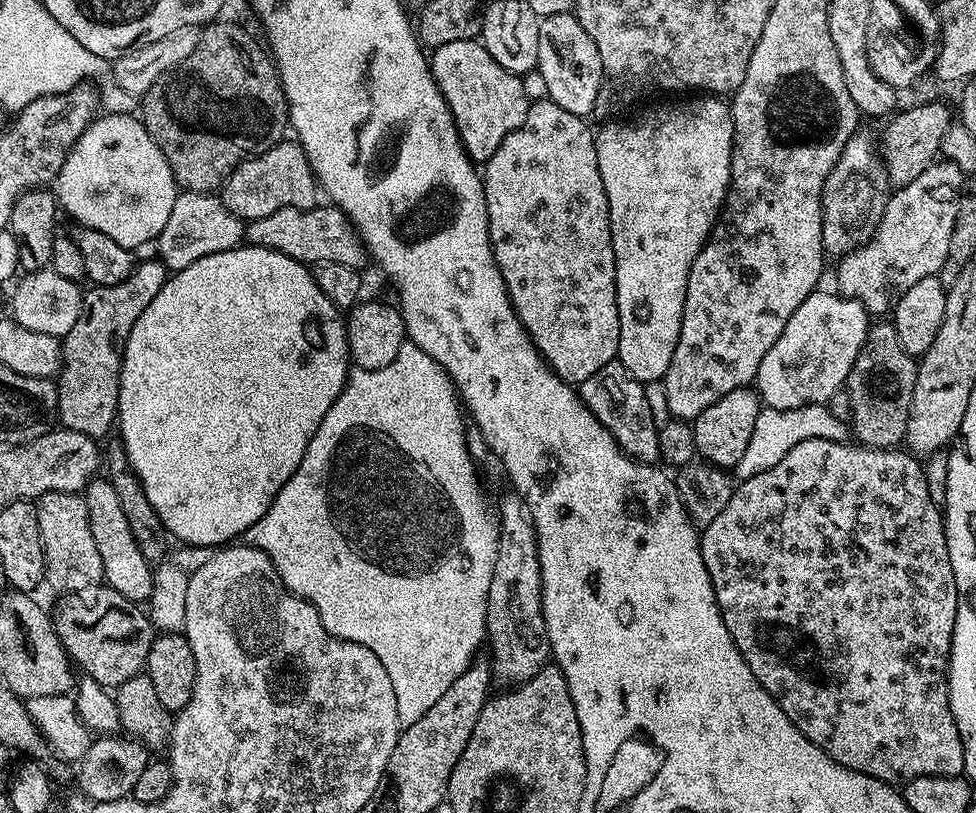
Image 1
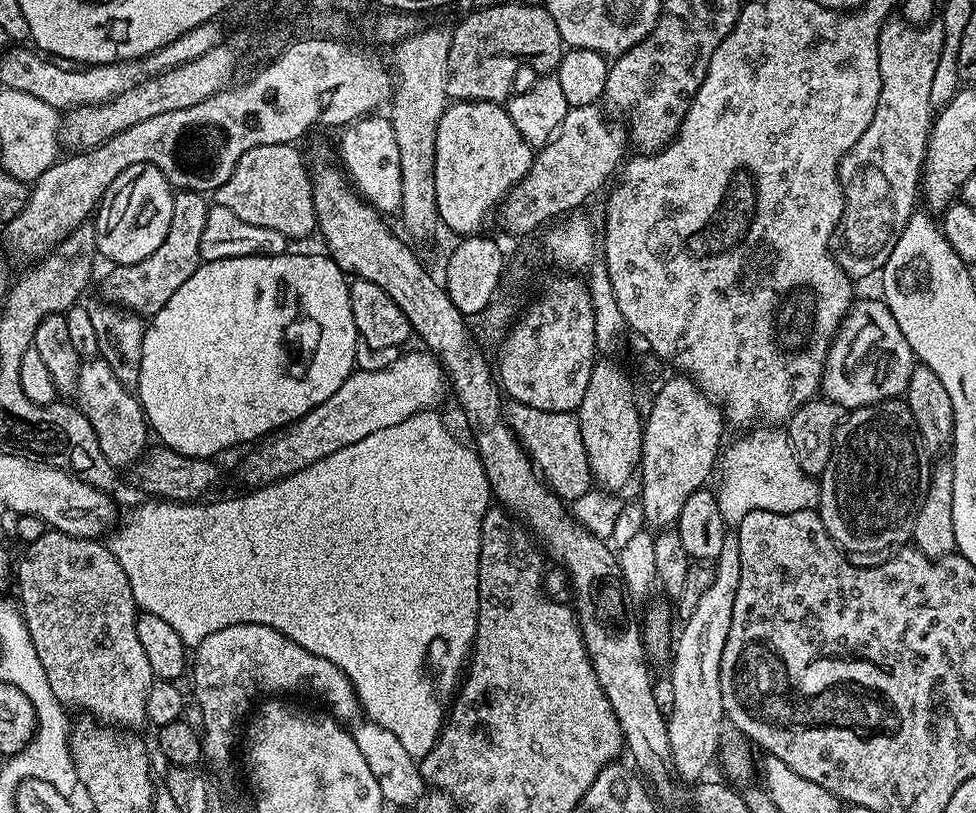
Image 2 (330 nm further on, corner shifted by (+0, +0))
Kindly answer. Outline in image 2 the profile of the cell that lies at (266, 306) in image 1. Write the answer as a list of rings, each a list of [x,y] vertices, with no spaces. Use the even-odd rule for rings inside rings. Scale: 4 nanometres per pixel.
[[[327,254],[292,255],[247,256],[201,263],[200,268],[194,270],[194,274],[186,278],[186,282],[182,282],[182,287],[176,291],[174,298],[170,298],[170,302],[166,302],[166,306],[162,306],[162,310],[158,310],[158,314],[151,317],[150,323],[144,329],[138,399],[151,431],[160,435],[159,443],[163,447],[173,448],[175,452],[187,456],[212,458],[215,457],[215,452],[224,452],[235,444],[251,445],[277,430],[287,429],[310,410],[326,402],[326,398],[330,398],[330,394],[334,394],[334,390],[338,390],[338,386],[342,386],[342,382],[346,382],[346,378],[356,368],[354,335],[357,331],[354,314],[350,310],[349,277]]]

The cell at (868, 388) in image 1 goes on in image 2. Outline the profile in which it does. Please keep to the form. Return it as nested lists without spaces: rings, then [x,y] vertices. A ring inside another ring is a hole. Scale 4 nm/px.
[[[903,399],[883,400],[880,404],[851,409],[836,431],[832,457],[826,470],[818,478],[818,511],[830,538],[834,538],[836,545],[845,554],[853,557],[876,556],[879,552],[888,554],[907,545],[913,539],[914,522],[918,518],[920,501],[924,499],[928,489],[929,475],[929,453],[918,434],[914,414]]]

